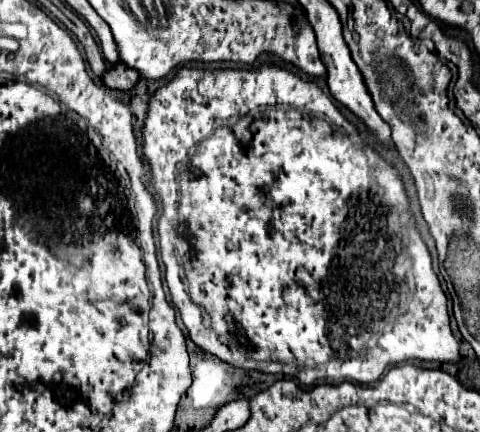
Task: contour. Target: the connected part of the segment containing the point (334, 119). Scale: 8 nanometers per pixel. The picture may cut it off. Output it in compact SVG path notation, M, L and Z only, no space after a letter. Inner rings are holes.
M268 64L258 70L182 68L172 82L156 90L152 96L142 134L144 156L152 168L152 184L164 204L164 214L158 220L158 234L160 244L168 248L162 250L162 262L166 266L170 298L174 308L180 310L188 336L204 352L210 352L238 368L290 374L304 386L312 385L314 380L340 382L348 378L350 382L368 385L381 379L386 368L408 358L436 362L456 362L460 358L458 340L450 330L446 296L432 270L430 252L414 228L414 218L408 210L408 198L398 172L390 164L376 166L368 162L362 146L350 140L350 134L358 134L356 128L314 82L306 82L292 72Z

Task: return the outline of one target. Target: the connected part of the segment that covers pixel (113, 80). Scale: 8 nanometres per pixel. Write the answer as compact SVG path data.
M118 64L116 68L108 70L102 78L102 82L112 88L112 90L120 90L120 92L130 92L132 88L136 88L140 76L136 70L130 70L128 66L124 64Z

